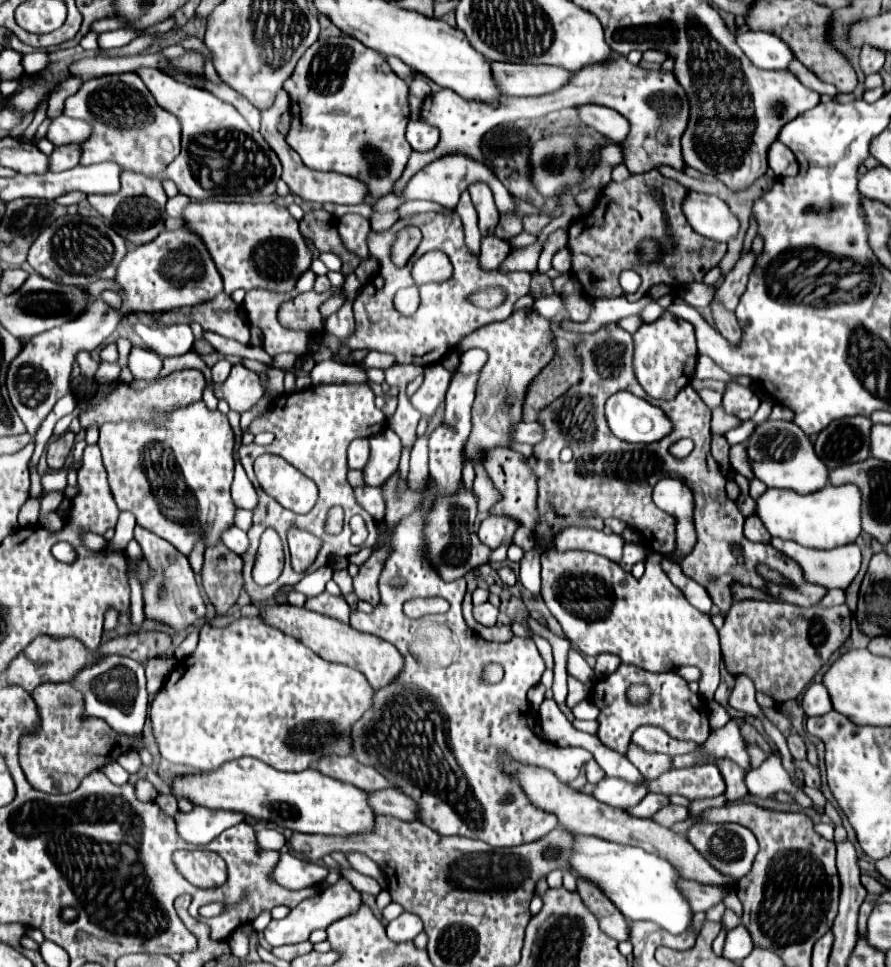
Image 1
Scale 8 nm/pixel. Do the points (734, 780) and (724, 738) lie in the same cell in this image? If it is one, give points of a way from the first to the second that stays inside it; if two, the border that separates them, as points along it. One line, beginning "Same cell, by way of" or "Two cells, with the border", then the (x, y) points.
Two cells, with the border (706, 763), (706, 761), (710, 760), (711, 758), (729, 759), (730, 761), (736, 763), (738, 767), (741, 767), (743, 770), (746, 770), (747, 772)

